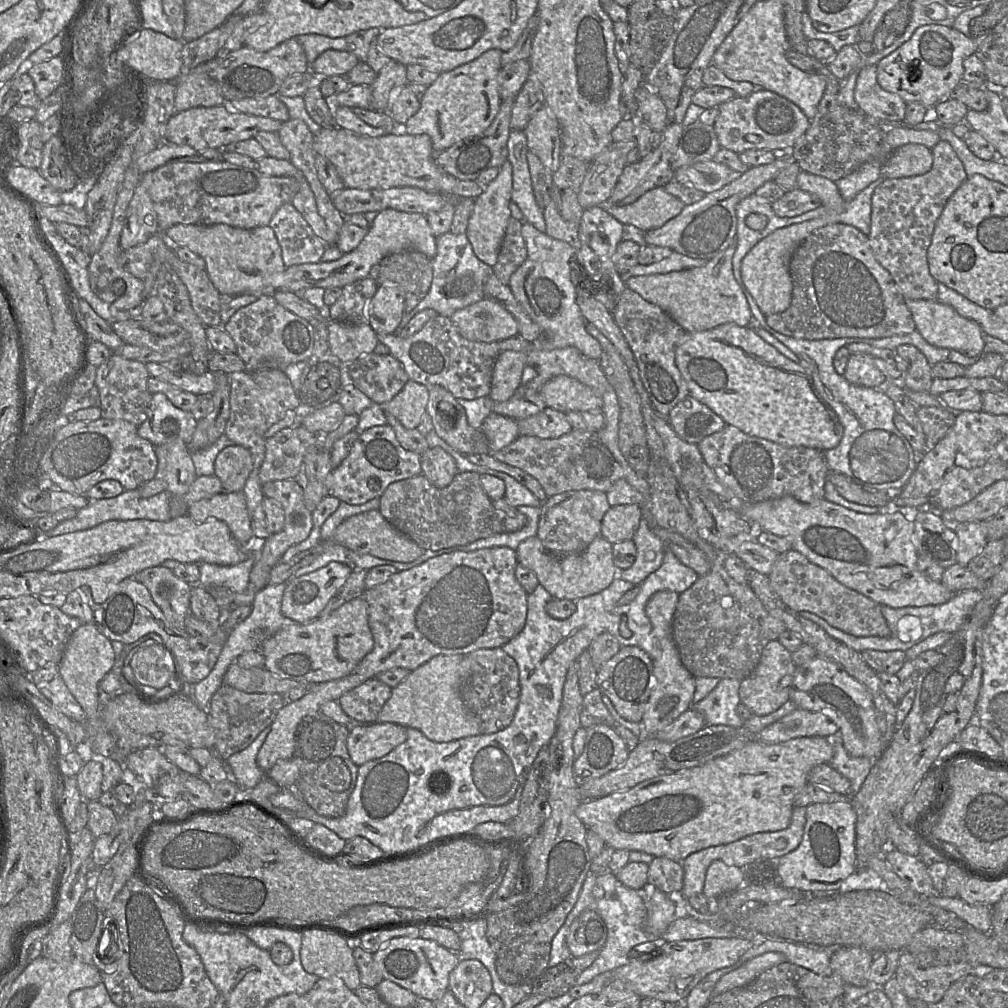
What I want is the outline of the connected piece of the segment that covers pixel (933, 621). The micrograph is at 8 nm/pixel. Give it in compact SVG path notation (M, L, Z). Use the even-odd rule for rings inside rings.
M970 589L955 594L948 602L939 605L904 608L893 608L883 605L881 606L881 611L891 630L891 634L888 637L856 637L829 625L824 619L811 612L802 611L797 613L799 613L803 618L814 622L831 637L846 644L848 647L857 652L862 653L865 650L907 651L915 644L938 632L956 632L967 620L972 610L982 597L982 590Z

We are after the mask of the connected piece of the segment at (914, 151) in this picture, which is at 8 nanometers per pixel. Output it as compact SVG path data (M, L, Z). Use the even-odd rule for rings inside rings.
M905 144L895 149L881 167L886 179L918 176L927 173L933 165L932 150L922 144Z

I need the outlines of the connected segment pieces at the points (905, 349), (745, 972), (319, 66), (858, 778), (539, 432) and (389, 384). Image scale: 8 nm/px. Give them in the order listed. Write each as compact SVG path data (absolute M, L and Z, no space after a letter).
M902 344L895 351L905 363L902 388L917 392L929 392L933 380L932 366L924 354L911 344Z
M767 952L752 958L736 970L722 976L713 989L712 998L729 990L747 986L764 971L786 961L786 957L778 952Z
M327 50L311 64L310 71L318 78L347 76L358 63L358 58L347 51Z
M840 734L832 741L834 743L834 755L831 765L850 781L851 796L853 796L860 790L877 759L849 755L840 741Z
M546 407L536 415L517 420L519 436L559 438L573 430L567 415L551 407Z
M374 352L348 364L354 386L374 403L392 400L410 380L402 363L391 354Z

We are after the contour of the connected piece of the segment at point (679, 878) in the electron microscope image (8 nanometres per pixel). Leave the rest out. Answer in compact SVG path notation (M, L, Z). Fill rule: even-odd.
M655 857L649 865L647 885L666 894L679 897L684 883L681 862Z

